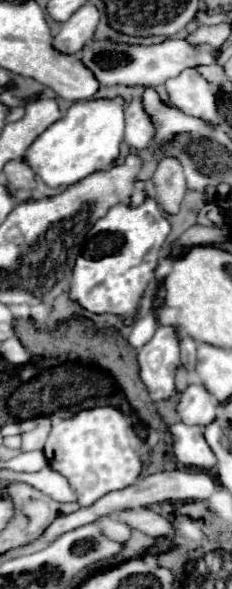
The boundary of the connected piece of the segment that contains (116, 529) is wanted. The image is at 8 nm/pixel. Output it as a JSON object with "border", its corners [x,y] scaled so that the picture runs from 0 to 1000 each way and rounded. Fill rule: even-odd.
{"border":[[[435,878],[435,881],[427,881],[427,891],[435,891],[444,908],[470,912],[470,915],[487,915],[487,919],[539,922],[539,919],[565,912],[565,895],[547,895],[547,891],[522,888],[522,885],[487,885],[478,878]]]}

